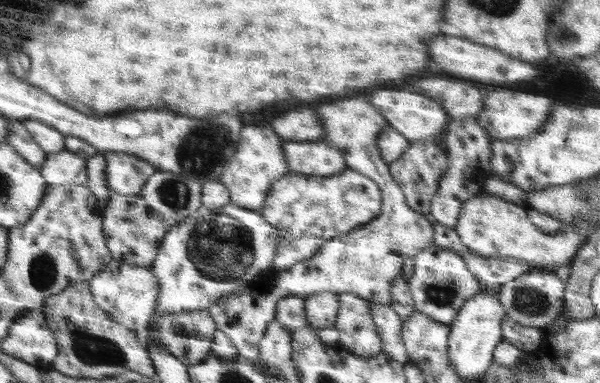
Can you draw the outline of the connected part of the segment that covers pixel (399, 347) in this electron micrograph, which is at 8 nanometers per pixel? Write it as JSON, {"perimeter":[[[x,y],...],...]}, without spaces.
{"perimeter":[[[370,302],[371,316],[377,326],[380,339],[382,340],[382,351],[387,353],[393,361],[402,366],[409,361],[408,353],[401,342],[403,320],[390,305]]]}

